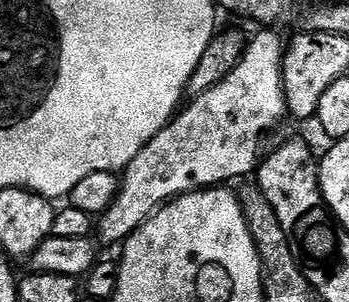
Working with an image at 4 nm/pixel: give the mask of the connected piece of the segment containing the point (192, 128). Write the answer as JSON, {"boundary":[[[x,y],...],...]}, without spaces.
{"boundary":[[[260,30],[256,37],[247,41],[242,58],[238,62],[238,66],[234,66],[234,70],[230,70],[230,74],[226,74],[226,78],[222,78],[222,82],[218,82],[210,90],[206,90],[201,96],[189,99],[184,107],[177,111],[176,115],[169,120],[167,126],[144,147],[141,152],[134,158],[134,162],[130,162],[128,167],[123,169],[122,179],[120,180],[120,189],[114,198],[114,202],[108,207],[98,220],[98,236],[100,232],[99,243],[116,244],[128,239],[130,234],[134,234],[134,230],[138,230],[138,226],[142,226],[150,217],[160,208],[164,207],[169,200],[174,200],[178,196],[184,196],[187,192],[199,192],[201,188],[215,188],[217,186],[227,185],[227,180],[236,180],[239,176],[251,177],[255,173],[261,159],[262,153],[265,151],[264,139],[279,126],[288,116],[288,103],[284,97],[284,54],[286,51],[285,41],[280,41],[280,36],[276,30]]]}

